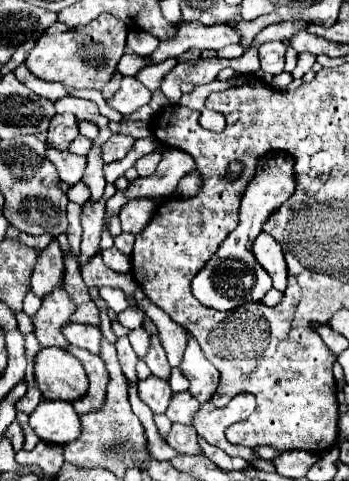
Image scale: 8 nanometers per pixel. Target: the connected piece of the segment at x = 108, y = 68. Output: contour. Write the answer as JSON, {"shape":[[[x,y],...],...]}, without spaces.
{"shape":[[[98,16],[88,26],[68,28],[66,24],[56,22],[50,26],[34,44],[26,58],[28,70],[46,82],[62,82],[72,88],[96,88],[102,90],[110,78],[116,74],[116,64],[126,48],[128,28],[120,24],[114,16]]]}

